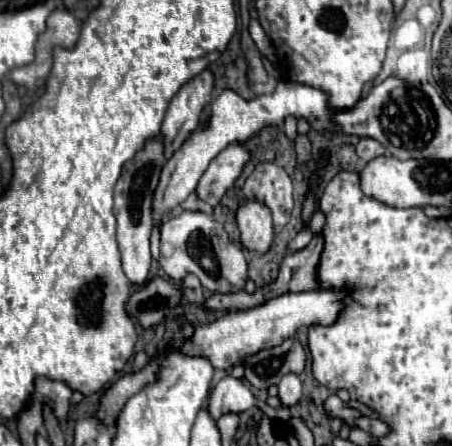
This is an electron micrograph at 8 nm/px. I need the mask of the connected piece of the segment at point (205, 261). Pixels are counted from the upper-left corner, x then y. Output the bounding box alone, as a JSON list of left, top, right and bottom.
[160,210,246,294]

